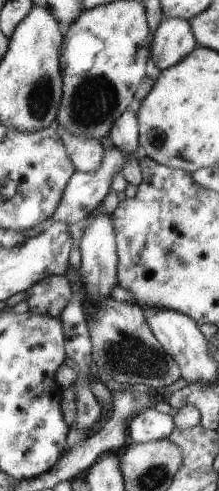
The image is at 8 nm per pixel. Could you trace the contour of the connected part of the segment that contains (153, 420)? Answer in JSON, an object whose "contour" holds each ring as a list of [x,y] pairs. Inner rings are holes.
{"contour":[[[146,409],[128,421],[127,430],[134,442],[159,441],[169,438],[175,429],[174,419],[157,409]]]}

